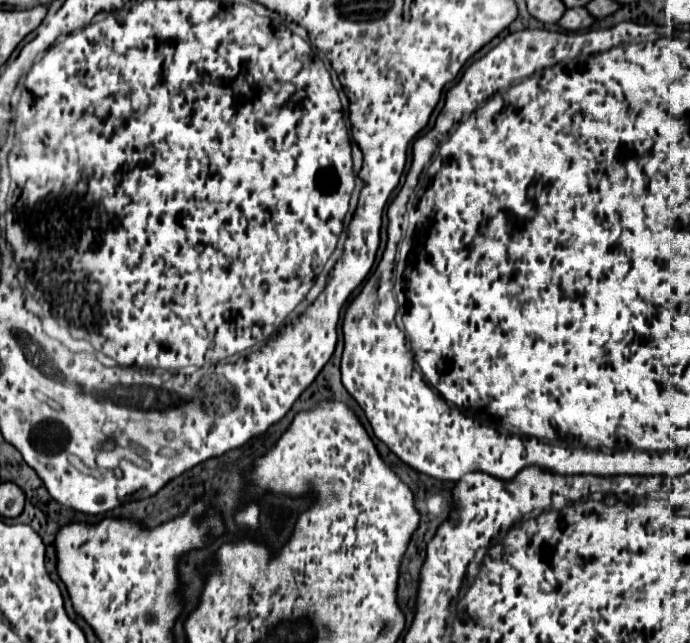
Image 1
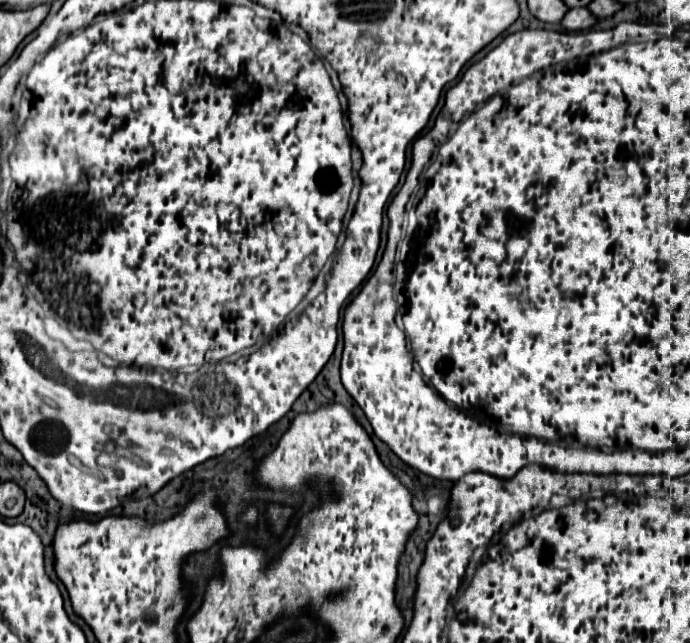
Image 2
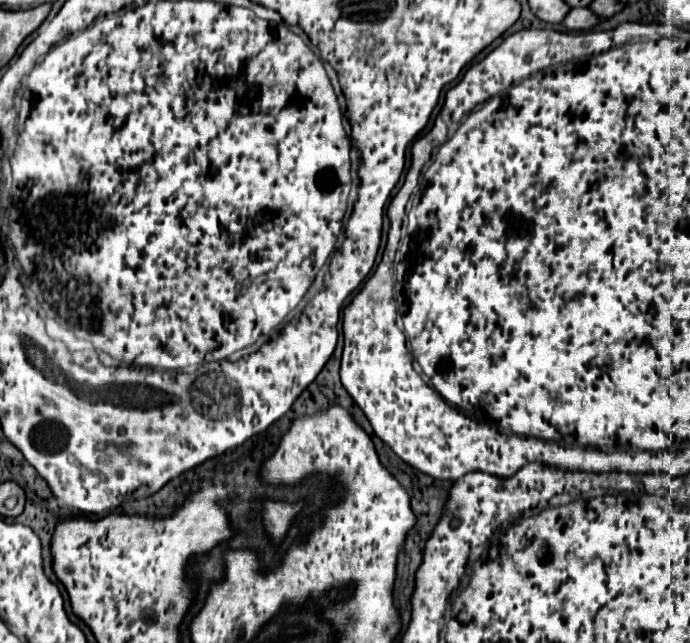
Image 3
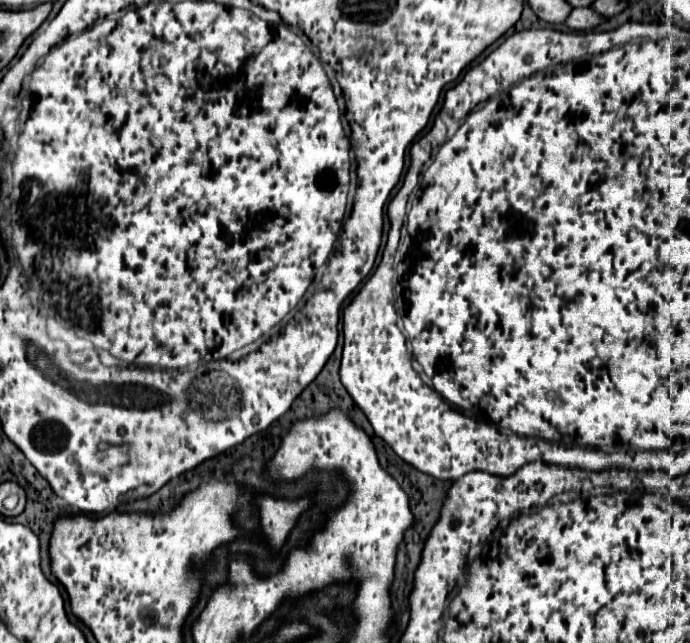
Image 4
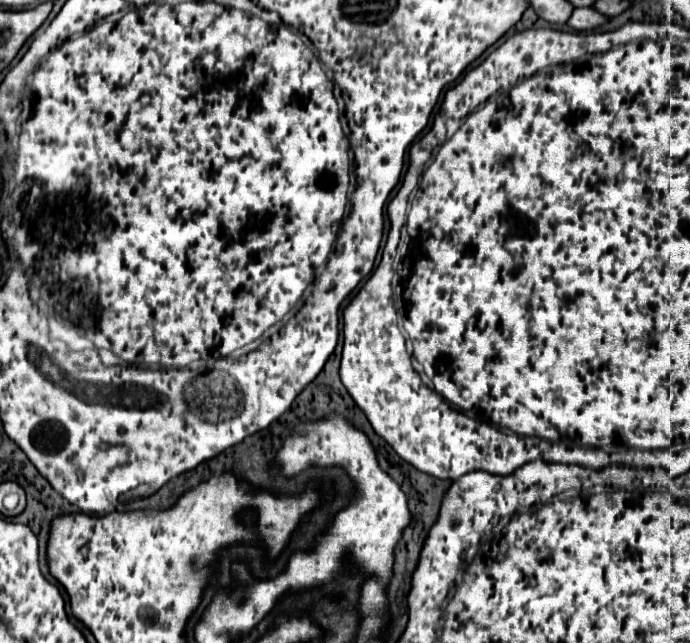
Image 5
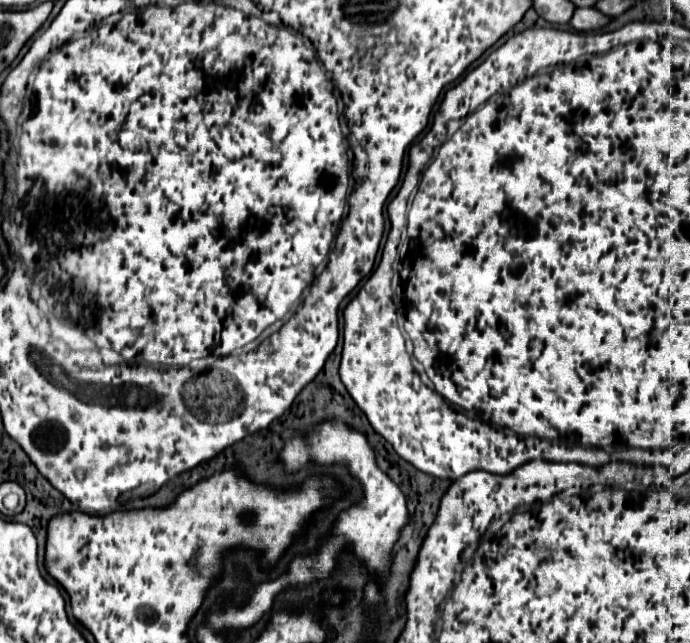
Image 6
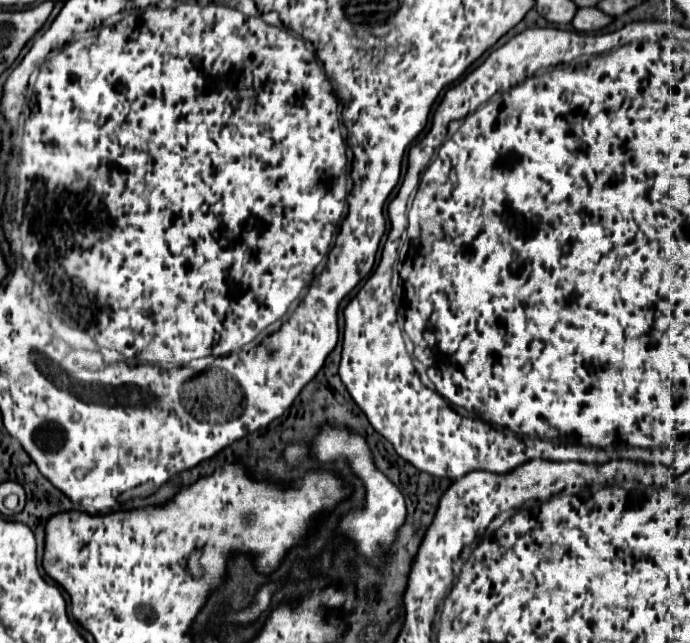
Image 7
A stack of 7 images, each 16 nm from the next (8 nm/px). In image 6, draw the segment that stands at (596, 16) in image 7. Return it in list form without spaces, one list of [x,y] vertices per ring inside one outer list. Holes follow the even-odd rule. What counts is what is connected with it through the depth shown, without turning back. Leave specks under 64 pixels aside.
[[[578,8],[570,20],[570,26],[578,32],[592,32],[606,26],[610,20],[612,20],[610,16],[602,14],[596,8]]]

